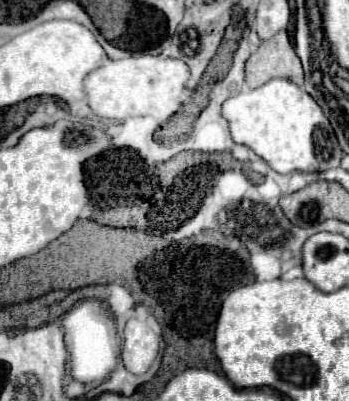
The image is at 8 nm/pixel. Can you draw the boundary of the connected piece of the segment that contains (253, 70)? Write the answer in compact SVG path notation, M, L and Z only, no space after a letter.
M276 33L272 39L264 41L256 53L246 61L246 83L248 87L264 85L266 81L282 77L294 81L296 85L304 83L302 63L288 39L288 33Z

